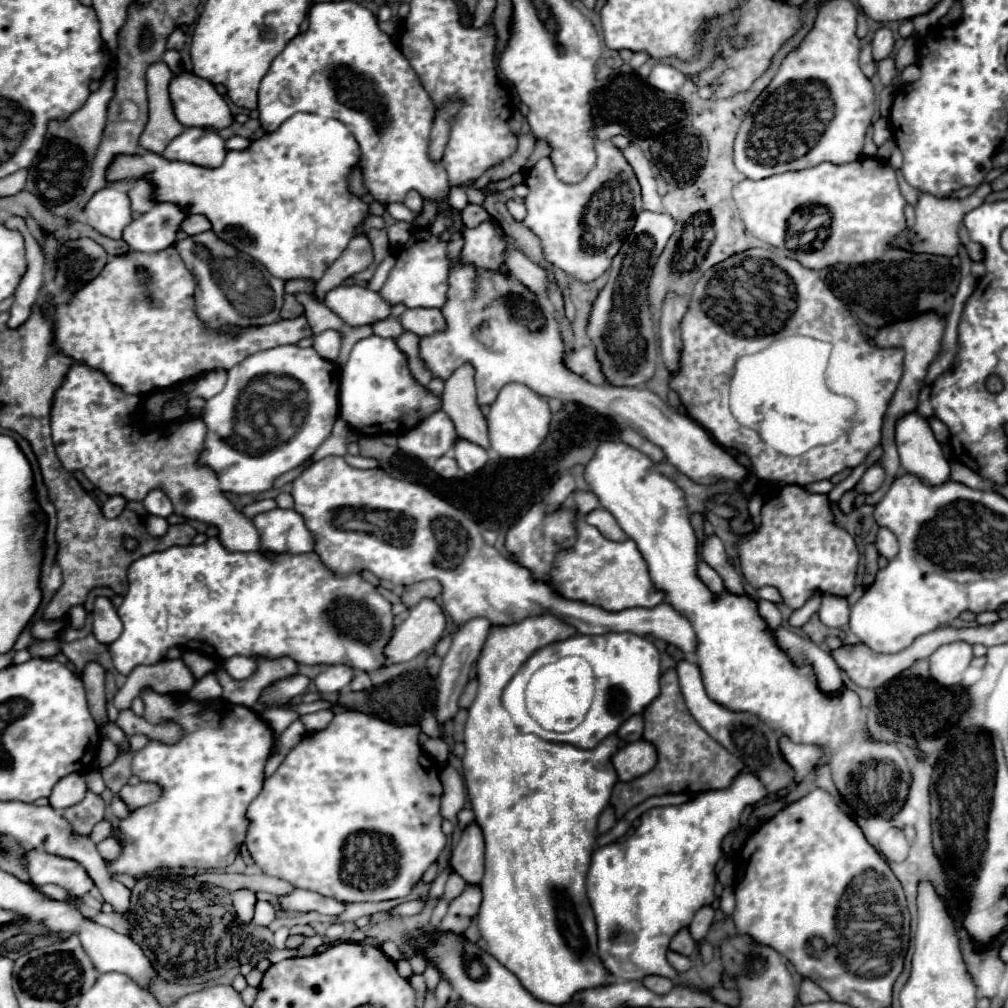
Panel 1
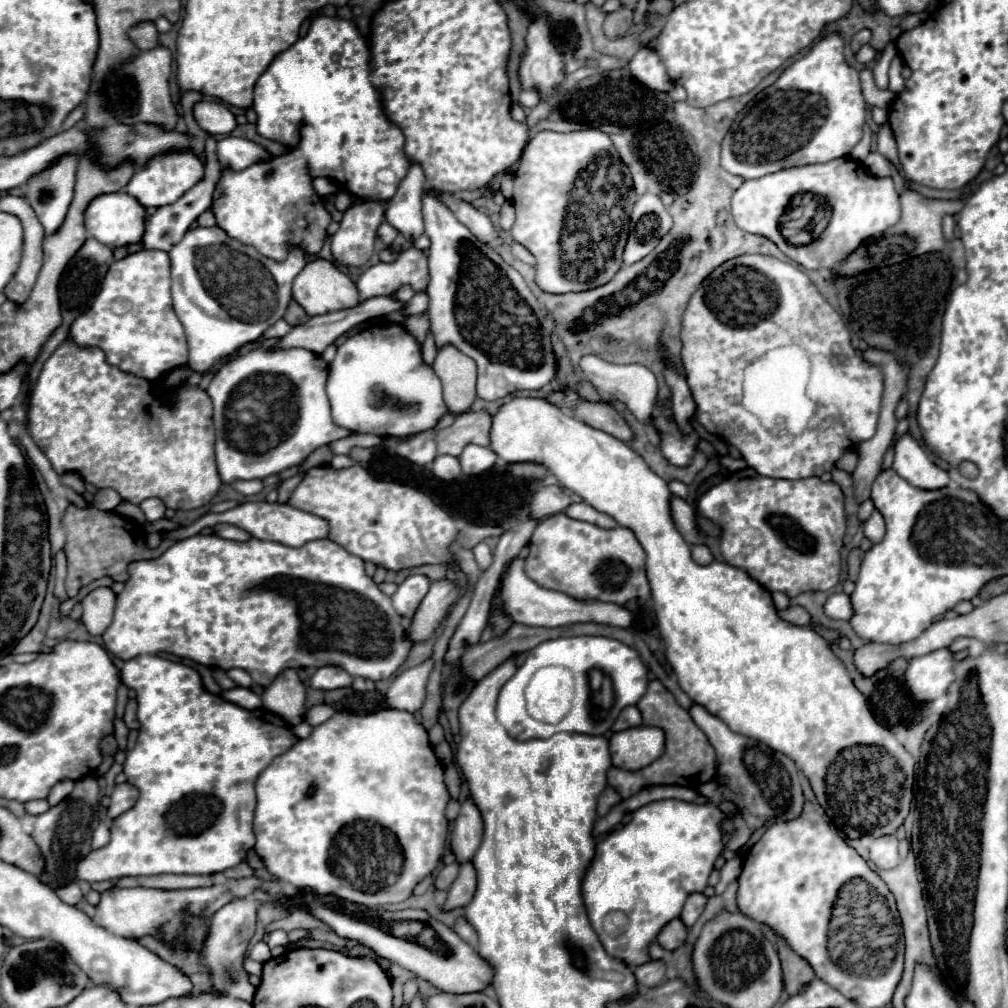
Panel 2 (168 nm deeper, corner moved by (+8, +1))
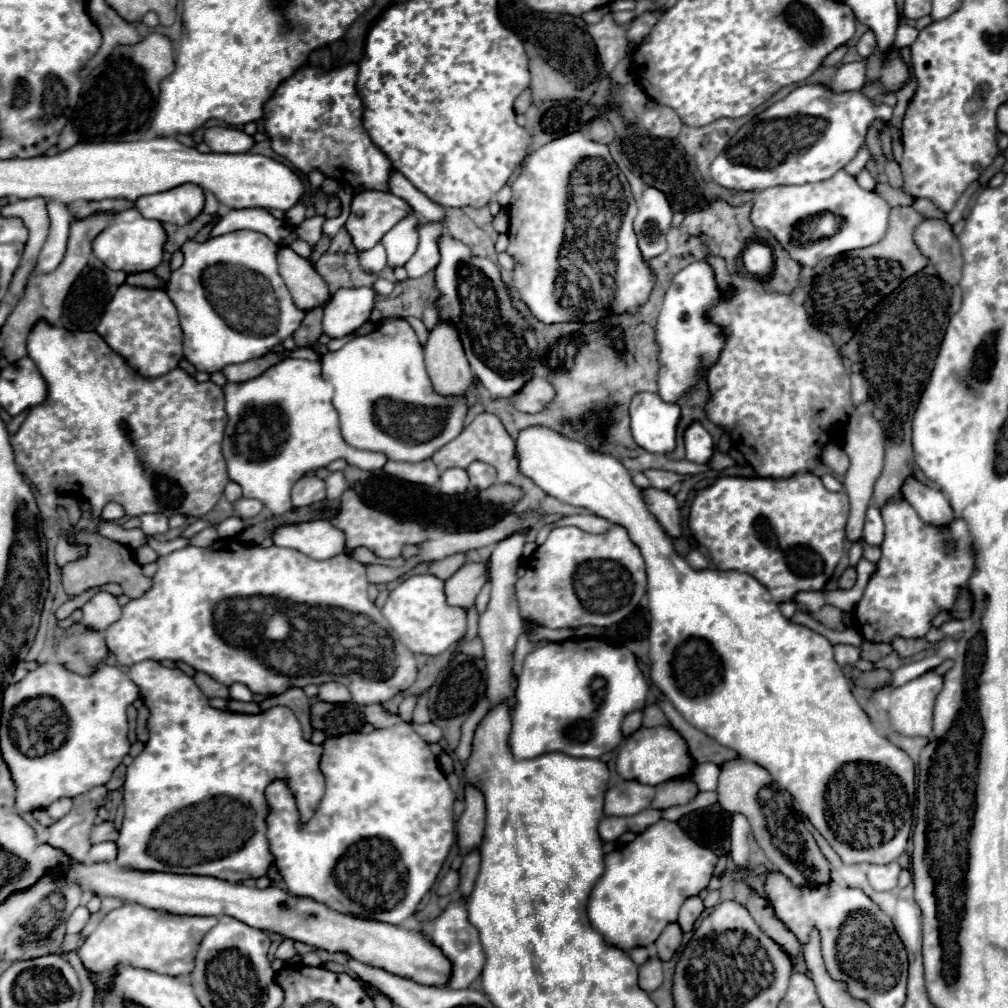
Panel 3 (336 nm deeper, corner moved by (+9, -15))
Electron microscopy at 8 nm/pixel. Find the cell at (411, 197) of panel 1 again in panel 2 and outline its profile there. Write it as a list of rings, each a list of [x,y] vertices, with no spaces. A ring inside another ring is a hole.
[[[412,162],[408,176],[400,182],[396,196],[386,208],[386,220],[402,232],[408,240],[416,240],[424,234],[422,224],[422,190],[424,190],[424,170],[418,162]]]

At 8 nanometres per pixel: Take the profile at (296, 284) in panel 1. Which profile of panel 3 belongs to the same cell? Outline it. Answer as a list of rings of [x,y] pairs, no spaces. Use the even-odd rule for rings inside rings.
[[[279,246],[277,264],[281,278],[285,280],[295,304],[301,310],[307,312],[327,302],[329,298],[327,284],[319,276],[319,272],[307,262],[307,258],[301,258],[289,246]]]

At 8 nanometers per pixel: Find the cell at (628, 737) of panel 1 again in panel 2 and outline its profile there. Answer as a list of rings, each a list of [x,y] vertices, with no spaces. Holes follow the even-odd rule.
[[[636,706],[632,708],[624,708],[624,712],[620,712],[616,724],[612,726],[614,732],[622,732],[622,730],[628,730],[628,728],[636,728],[642,724],[642,718],[640,718],[640,712]]]

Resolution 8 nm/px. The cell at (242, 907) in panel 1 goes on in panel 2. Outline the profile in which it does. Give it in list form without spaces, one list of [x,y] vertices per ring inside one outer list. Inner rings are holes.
[[[238,898],[238,900],[228,902],[226,906],[222,906],[210,920],[210,934],[208,934],[202,954],[200,954],[202,962],[208,964],[212,970],[212,988],[216,992],[224,992],[232,998],[240,998],[246,1002],[252,1002],[252,996],[256,990],[248,982],[248,974],[242,968],[244,950],[256,928],[256,908],[258,908],[258,904],[252,898]]]

